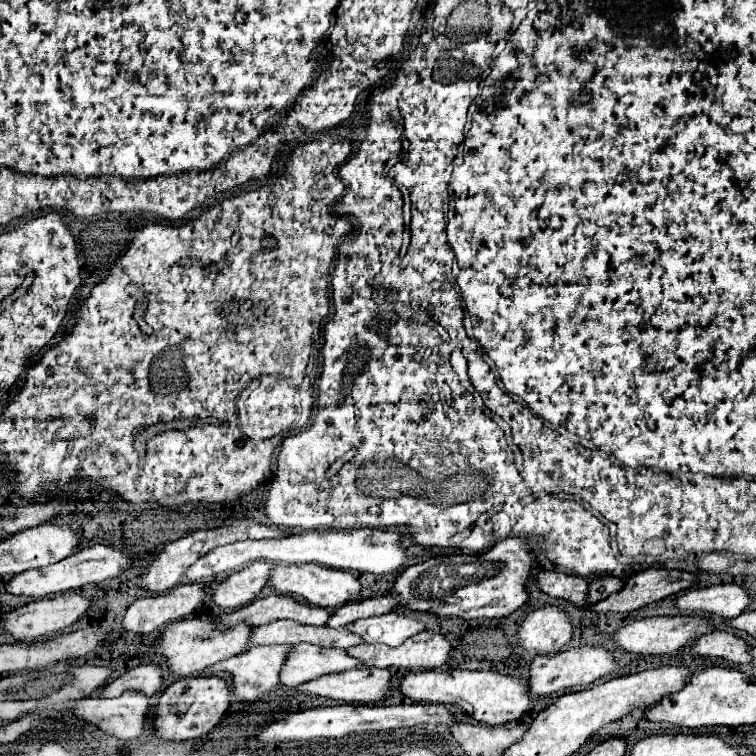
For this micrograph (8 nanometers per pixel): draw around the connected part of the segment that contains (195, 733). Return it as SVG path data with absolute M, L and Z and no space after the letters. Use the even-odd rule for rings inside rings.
M183 677L169 685L161 695L155 711L157 735L167 741L185 741L205 737L227 713L231 687L223 677Z

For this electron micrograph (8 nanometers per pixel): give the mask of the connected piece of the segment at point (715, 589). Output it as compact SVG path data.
M721 583L703 589L691 589L677 599L683 613L715 613L721 617L739 617L753 595L737 583Z

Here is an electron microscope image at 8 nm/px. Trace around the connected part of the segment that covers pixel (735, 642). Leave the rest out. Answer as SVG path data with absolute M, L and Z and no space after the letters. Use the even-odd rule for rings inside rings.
M727 631L707 633L707 637L693 643L693 651L703 657L723 657L735 665L751 663L751 647L745 643L745 639Z

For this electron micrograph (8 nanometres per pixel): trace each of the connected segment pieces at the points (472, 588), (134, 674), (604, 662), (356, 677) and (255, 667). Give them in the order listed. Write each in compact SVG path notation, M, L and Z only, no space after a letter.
M505 539L481 555L449 555L423 561L407 567L395 581L393 589L385 597L371 597L357 603L343 605L333 611L329 627L345 627L351 621L377 617L389 613L393 607L403 605L413 611L431 611L439 617L507 617L517 611L529 599L527 581L531 575L535 553L527 539Z
M143 663L111 681L101 691L101 697L119 697L127 689L137 689L147 695L155 695L161 689L161 685L163 685L163 667L157 663Z
M599 645L575 647L575 649L555 653L555 655L537 655L529 669L529 691L533 695L551 695L561 689L587 687L587 685L593 685L597 679L607 677L613 669L615 669L613 653Z
M377 667L323 675L299 687L299 691L307 695L319 695L351 703L385 701L389 697L389 689L391 689L389 669L377 669Z
M291 645L251 647L241 655L215 663L211 671L213 673L225 671L233 677L235 695L239 701L255 701L263 693L279 685L279 669L283 669L283 661L287 659L287 653L291 649L295 647Z

